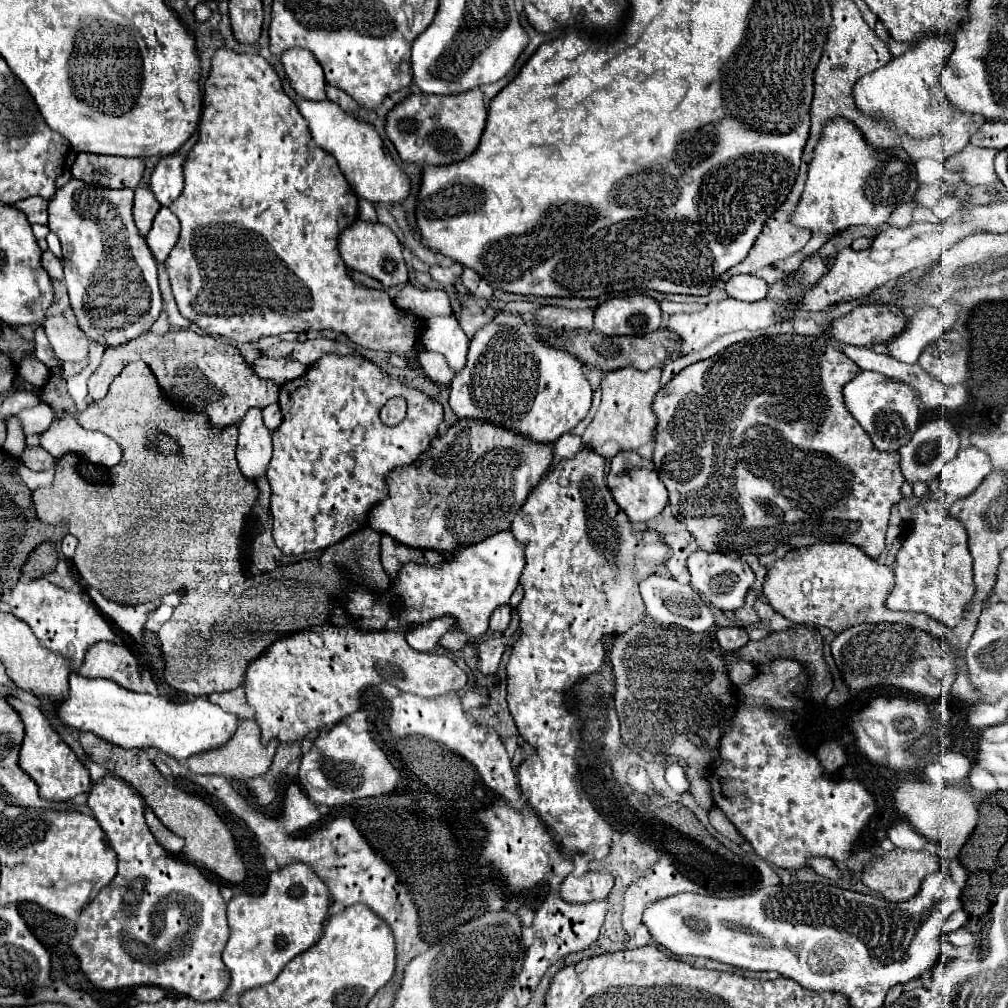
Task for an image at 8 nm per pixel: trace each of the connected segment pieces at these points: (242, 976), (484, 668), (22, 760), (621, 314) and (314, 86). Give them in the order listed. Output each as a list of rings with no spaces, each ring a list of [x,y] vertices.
[[[299,862],[271,872],[269,874],[269,888],[261,896],[249,896],[249,894],[233,896],[227,902],[229,940],[227,940],[227,946],[223,950],[223,962],[231,972],[229,992],[241,994],[245,990],[273,982],[291,958],[305,952],[321,938],[323,922],[329,916],[327,914],[329,904],[331,904],[331,894],[327,890],[325,882],[321,882],[321,878],[313,870],[309,870],[307,864],[299,864]]]
[[[489,638],[485,642],[477,642],[477,658],[479,658],[479,672],[483,674],[495,674],[497,672],[497,666],[501,662],[501,656],[503,656],[503,650],[507,646],[507,640],[495,640],[495,638]]]
[[[9,696],[9,704],[13,710],[19,712],[25,726],[25,738],[19,750],[19,766],[25,774],[29,774],[37,782],[39,796],[47,800],[73,800],[77,794],[89,792],[91,778],[87,768],[81,764],[75,752],[61,740],[61,736],[53,730],[53,726],[43,716],[43,712],[37,706],[21,702],[15,696]]]
[[[645,294],[611,298],[595,310],[595,330],[607,336],[643,336],[659,328],[659,304]]]
[[[291,48],[281,56],[287,80],[295,92],[307,100],[325,100],[325,74],[309,50]]]

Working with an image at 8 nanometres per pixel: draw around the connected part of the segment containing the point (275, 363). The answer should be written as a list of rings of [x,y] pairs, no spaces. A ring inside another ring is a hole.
[[[259,358],[255,364],[255,374],[267,380],[273,380],[275,384],[283,386],[289,380],[301,378],[307,372],[307,366],[297,362],[297,360],[287,360],[287,358]]]

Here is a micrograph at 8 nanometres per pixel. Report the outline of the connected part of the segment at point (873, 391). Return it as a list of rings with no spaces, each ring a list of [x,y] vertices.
[[[861,370],[853,380],[849,380],[843,388],[843,398],[847,404],[847,410],[855,416],[855,420],[863,426],[863,430],[871,436],[875,448],[879,450],[899,450],[905,446],[913,432],[919,426],[919,406],[917,406],[917,394],[911,386],[889,380],[883,374]]]

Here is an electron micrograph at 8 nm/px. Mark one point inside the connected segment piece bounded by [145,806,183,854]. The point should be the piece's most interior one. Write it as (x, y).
(171, 843)

